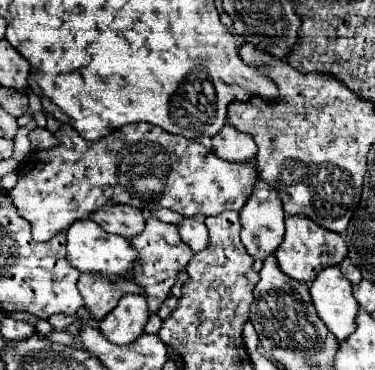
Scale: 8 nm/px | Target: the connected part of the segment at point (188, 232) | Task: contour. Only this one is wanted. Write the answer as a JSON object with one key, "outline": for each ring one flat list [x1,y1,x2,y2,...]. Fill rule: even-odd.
{"outline":[[182,217,182,221,178,223,178,233,180,239,196,253,200,249,204,249,204,245,208,243,208,229,204,223,192,219,192,217]]}

